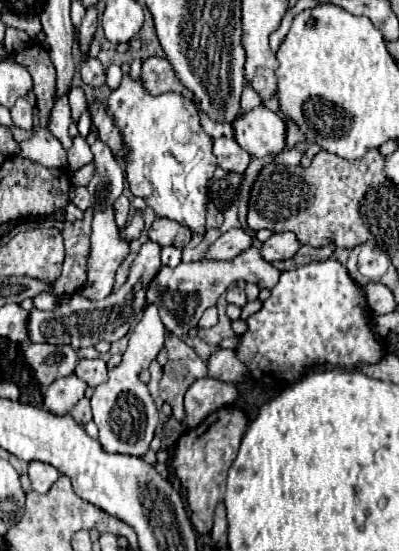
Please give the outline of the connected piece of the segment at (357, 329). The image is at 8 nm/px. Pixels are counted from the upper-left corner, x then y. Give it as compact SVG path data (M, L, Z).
M333 260L283 272L269 300L247 324L249 330L241 336L237 356L249 366L253 378L263 378L265 382L273 382L274 376L293 384L305 376L311 364L331 362L343 370L353 370L355 364L373 364L383 356L383 346L371 330L373 320L365 296L345 266Z

